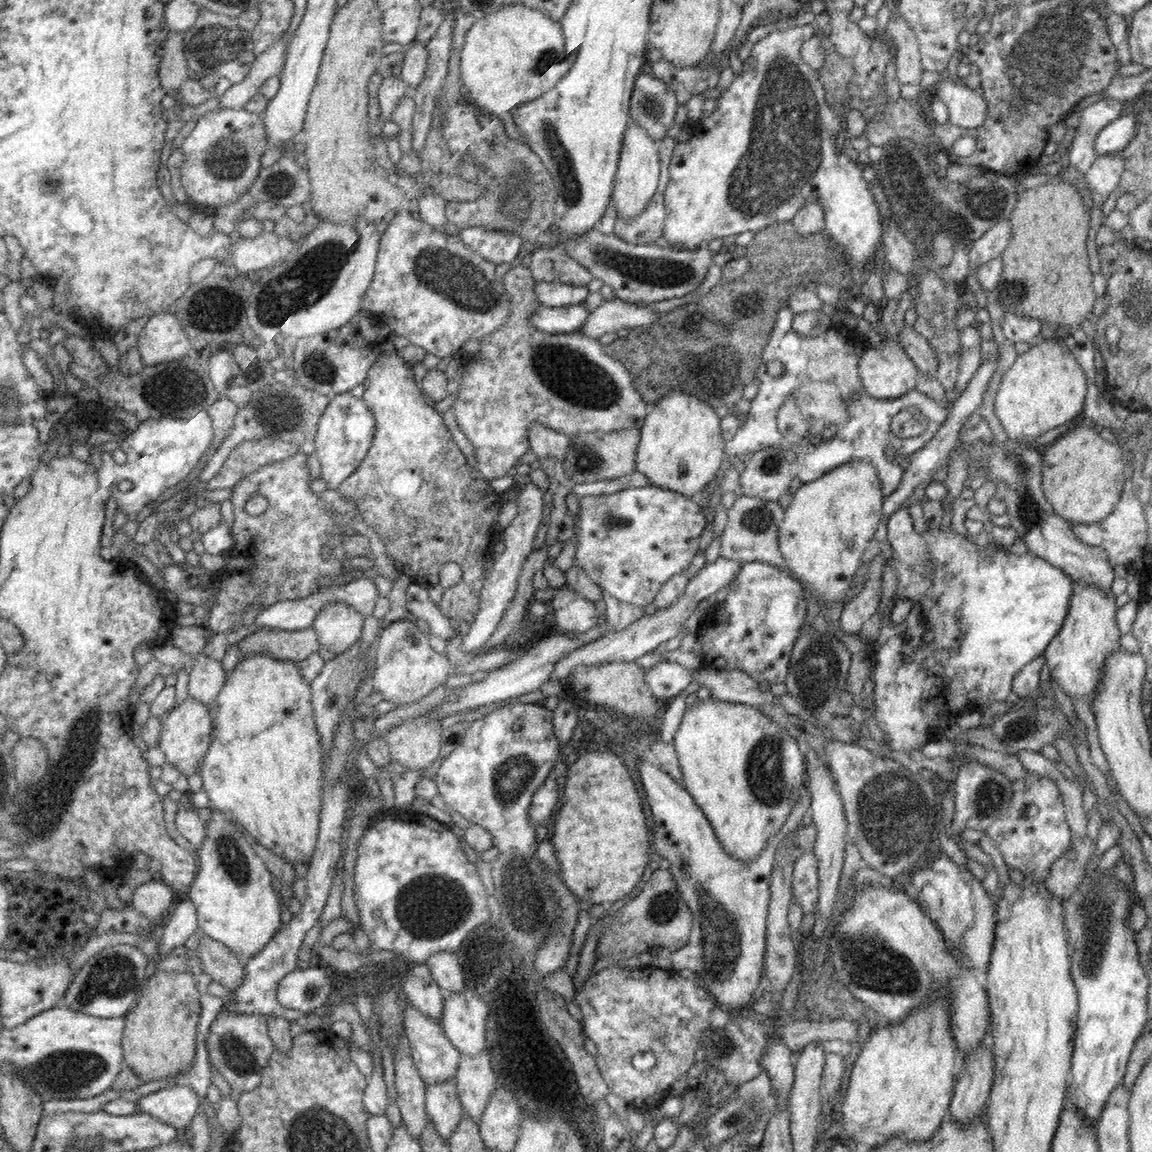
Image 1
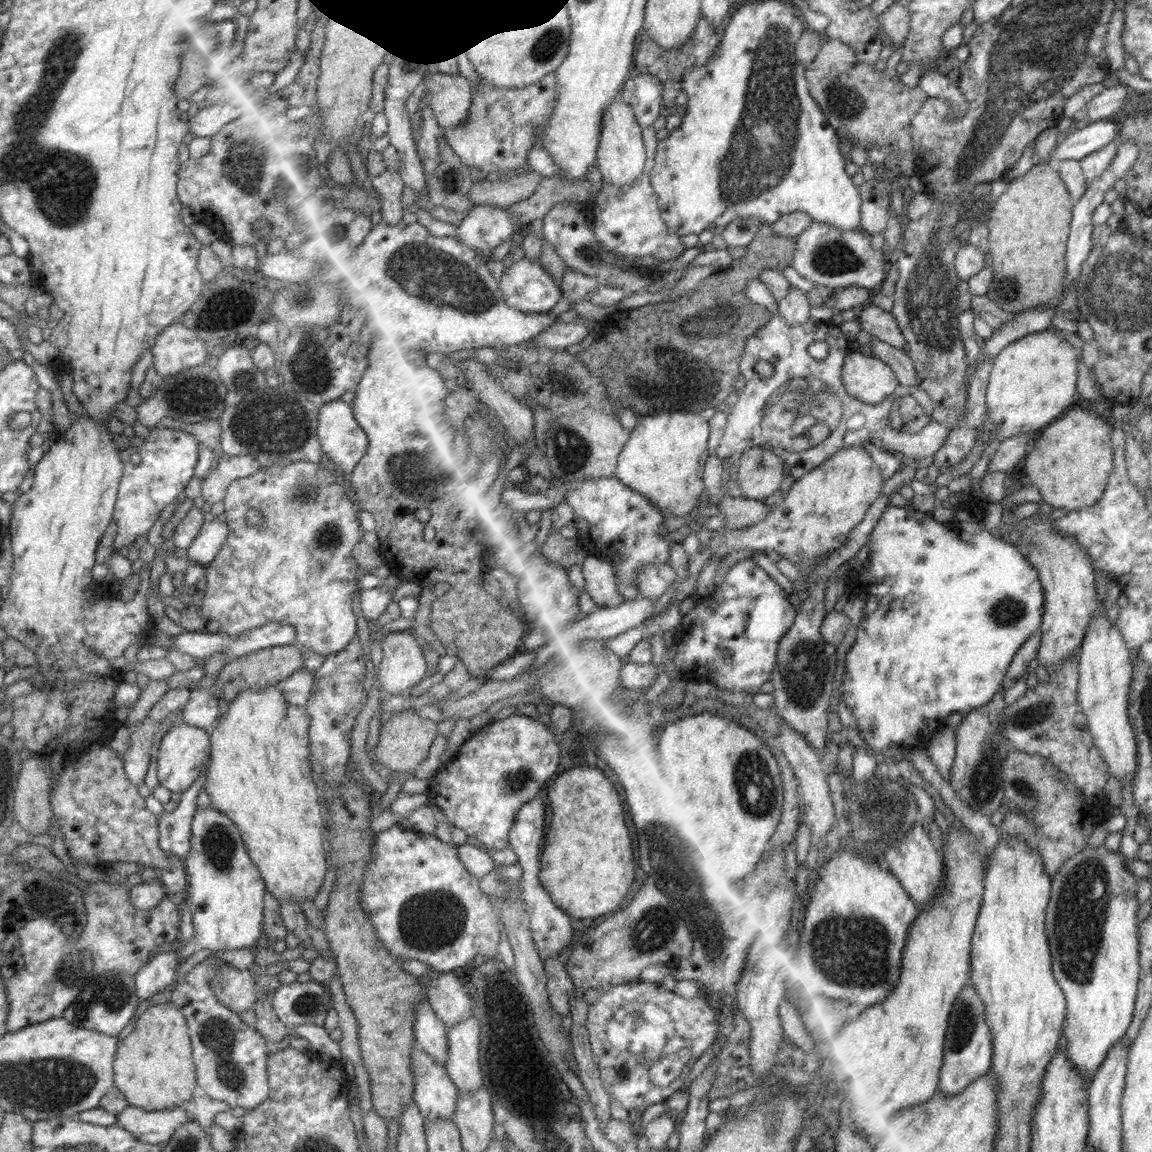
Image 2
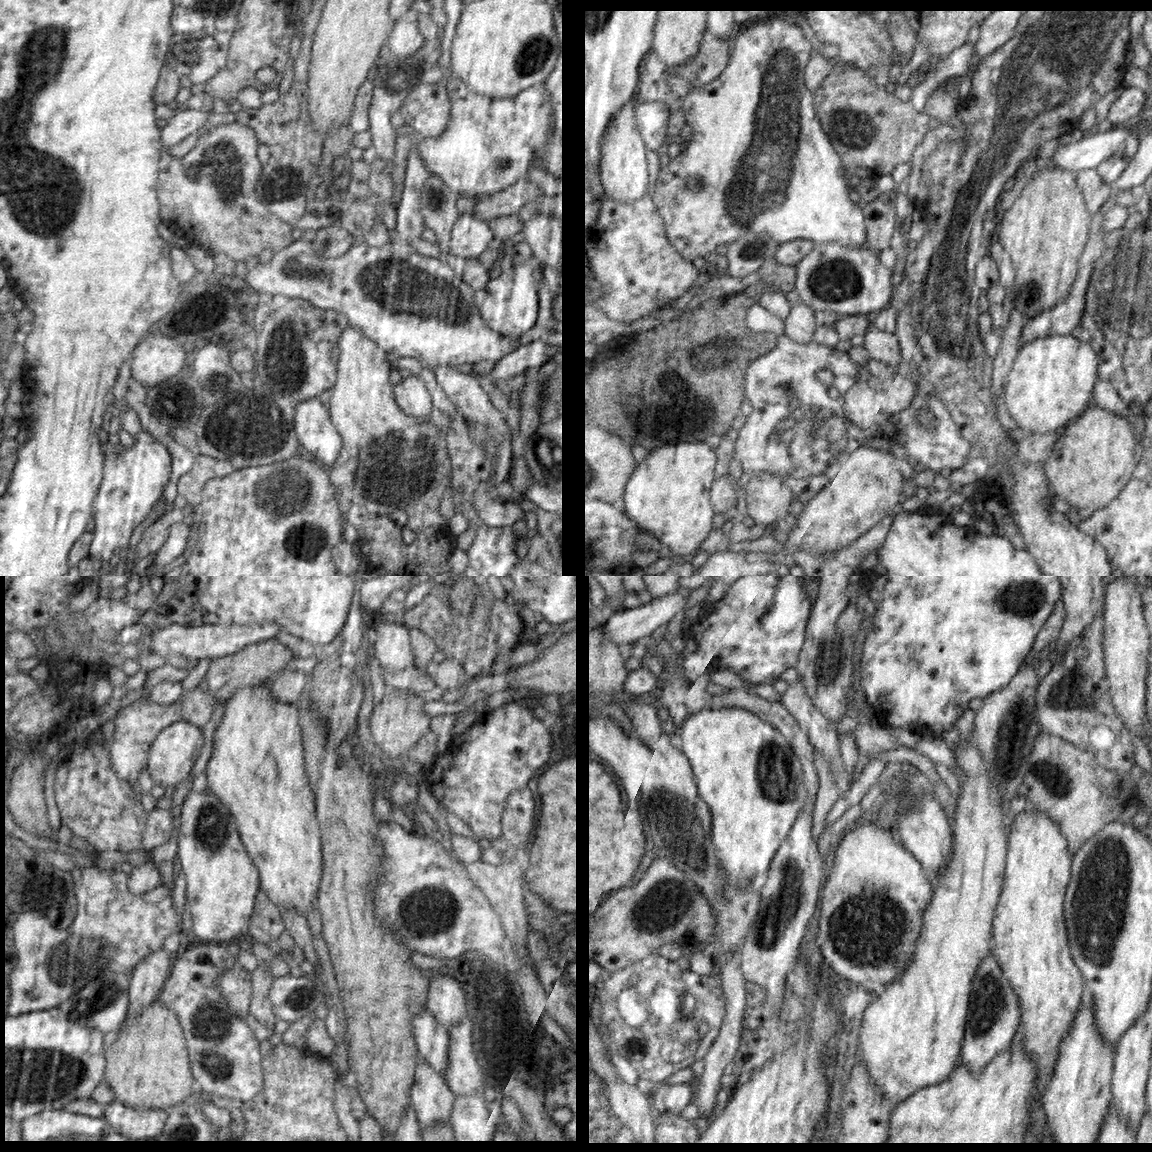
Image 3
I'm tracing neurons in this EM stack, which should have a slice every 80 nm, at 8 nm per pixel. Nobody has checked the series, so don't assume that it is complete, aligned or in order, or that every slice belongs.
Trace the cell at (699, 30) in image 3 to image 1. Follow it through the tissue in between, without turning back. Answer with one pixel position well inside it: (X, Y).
(683, 20)

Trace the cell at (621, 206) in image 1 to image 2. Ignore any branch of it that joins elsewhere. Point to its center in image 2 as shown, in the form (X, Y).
(620, 155)

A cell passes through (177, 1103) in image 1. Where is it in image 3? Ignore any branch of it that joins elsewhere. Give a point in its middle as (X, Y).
(135, 1123)

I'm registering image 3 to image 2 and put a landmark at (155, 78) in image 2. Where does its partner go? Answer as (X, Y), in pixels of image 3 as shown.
(132, 81)

